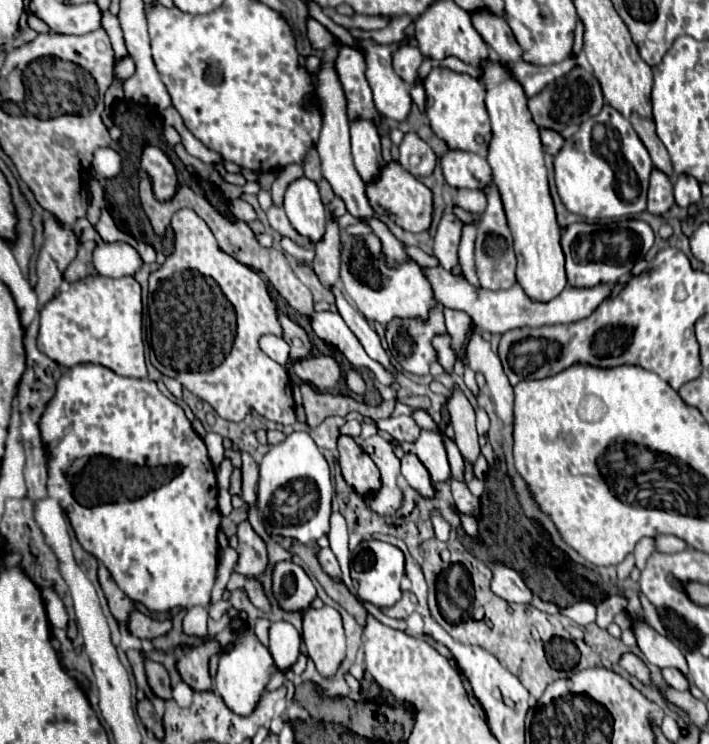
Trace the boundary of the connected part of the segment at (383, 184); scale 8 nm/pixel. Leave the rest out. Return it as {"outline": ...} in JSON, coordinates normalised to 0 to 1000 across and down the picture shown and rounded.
{"outline":[[[549,218],[537,228],[535,242],[529,242],[523,250],[518,250],[518,263],[520,263],[520,272],[523,272],[526,282],[535,290],[549,290],[568,309],[591,315],[591,312],[599,312],[599,309],[608,306],[611,258],[594,242],[588,242],[583,234],[568,228],[560,218]]]}

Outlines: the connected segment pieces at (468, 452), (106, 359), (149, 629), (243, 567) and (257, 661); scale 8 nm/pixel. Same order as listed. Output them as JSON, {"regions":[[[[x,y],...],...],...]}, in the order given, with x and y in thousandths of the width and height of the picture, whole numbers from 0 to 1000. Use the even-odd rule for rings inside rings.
{"regions":[[[[642,524],[630,543],[636,556],[636,570],[642,575],[642,597],[647,599],[653,616],[670,621],[676,613],[676,594],[673,594],[667,546],[661,543],[661,538],[650,524]]],[[[142,368],[114,376],[114,382],[97,382],[94,392],[83,392],[58,417],[58,444],[52,465],[86,495],[103,495],[111,489],[142,489],[168,505],[207,508],[205,478],[202,478],[202,452],[199,452],[199,384],[188,371],[148,374]]],[[[185,823],[185,833],[182,833],[182,849],[188,852],[188,855],[193,855],[193,858],[210,858],[210,860],[216,860],[216,858],[221,858],[221,855],[230,855],[230,852],[236,852],[238,847],[241,847],[241,836],[221,836],[221,833],[213,833],[210,828],[205,828],[205,825],[199,825],[199,823]]],[[[351,699],[337,704],[334,712],[337,720],[337,769],[346,774],[362,774],[371,772],[379,761],[379,742],[377,742],[377,728],[357,712]]],[[[351,847],[329,871],[323,871],[323,876],[312,879],[309,901],[303,909],[303,930],[315,938],[323,954],[337,962],[351,962],[368,944],[368,935],[377,930],[377,919],[382,914],[379,895],[385,895],[382,876],[371,866],[365,866],[360,852]]]]}

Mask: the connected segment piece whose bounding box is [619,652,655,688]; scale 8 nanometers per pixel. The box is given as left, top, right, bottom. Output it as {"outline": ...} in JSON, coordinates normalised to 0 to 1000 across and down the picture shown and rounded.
{"outline":[[[882,876],[882,879],[873,884],[873,895],[876,895],[884,906],[890,906],[890,909],[896,909],[901,917],[907,917],[910,922],[924,925],[924,919],[921,919],[921,914],[918,914],[918,906],[915,906],[915,898],[913,898],[910,887],[901,884],[898,879]]]}

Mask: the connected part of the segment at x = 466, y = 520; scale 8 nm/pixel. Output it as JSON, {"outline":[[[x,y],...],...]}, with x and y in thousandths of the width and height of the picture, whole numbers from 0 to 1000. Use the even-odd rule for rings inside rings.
{"outline":[[[642,683],[642,688],[645,688],[647,696],[650,696],[650,707],[653,707],[653,712],[656,712],[661,720],[673,720],[673,699],[670,699],[667,694],[659,694],[659,691],[647,688],[645,683]]]}

